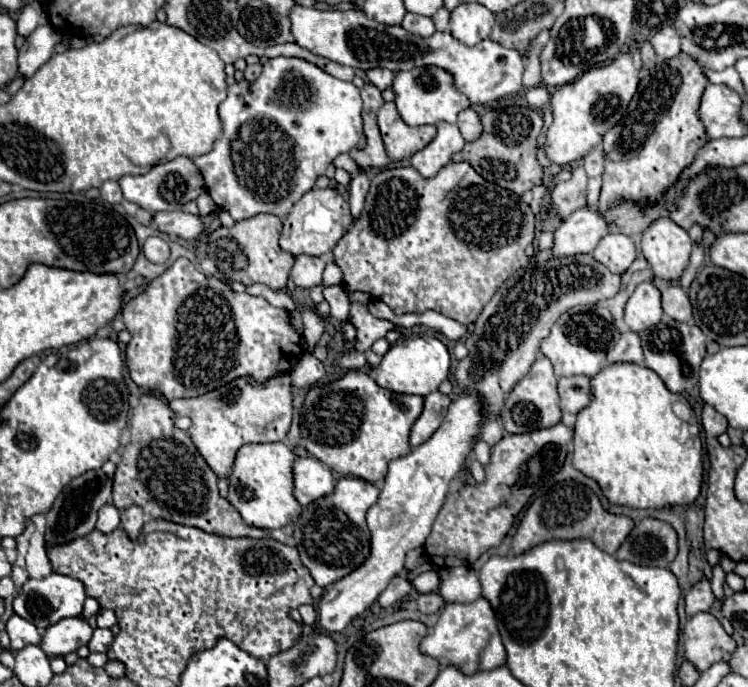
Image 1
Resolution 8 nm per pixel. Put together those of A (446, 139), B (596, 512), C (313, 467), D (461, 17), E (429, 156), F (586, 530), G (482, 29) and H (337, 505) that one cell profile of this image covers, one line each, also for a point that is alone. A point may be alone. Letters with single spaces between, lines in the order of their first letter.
A E
B F
C
D G
H

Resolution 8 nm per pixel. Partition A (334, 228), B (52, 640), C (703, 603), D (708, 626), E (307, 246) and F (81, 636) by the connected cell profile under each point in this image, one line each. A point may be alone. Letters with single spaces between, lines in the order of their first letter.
A E
B F
C
D

